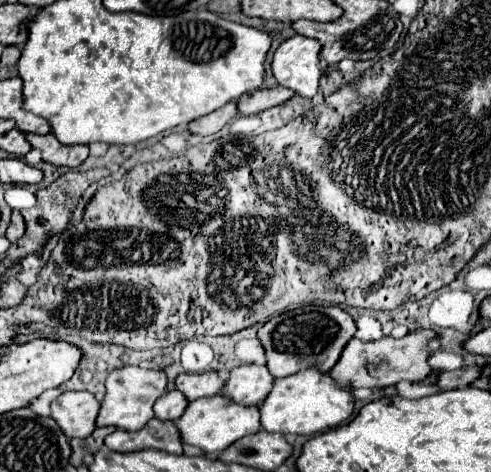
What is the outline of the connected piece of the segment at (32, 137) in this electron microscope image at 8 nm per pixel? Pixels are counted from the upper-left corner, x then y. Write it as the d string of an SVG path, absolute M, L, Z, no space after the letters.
M50 132L46 136L38 134L26 134L26 140L32 148L38 148L42 152L42 160L54 166L68 166L76 168L80 166L88 156L88 146L64 146L56 140L56 136Z

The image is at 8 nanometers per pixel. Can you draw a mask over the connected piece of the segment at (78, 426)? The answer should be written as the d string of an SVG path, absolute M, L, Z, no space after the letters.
M64 392L52 402L52 418L68 438L86 438L96 430L100 402L90 392Z

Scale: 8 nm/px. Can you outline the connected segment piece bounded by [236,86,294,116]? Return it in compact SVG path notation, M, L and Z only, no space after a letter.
M264 88L264 90L254 90L246 96L240 96L238 100L238 114L246 116L246 114L258 114L266 108L284 104L286 100L290 100L294 96L294 92L290 92L288 88Z

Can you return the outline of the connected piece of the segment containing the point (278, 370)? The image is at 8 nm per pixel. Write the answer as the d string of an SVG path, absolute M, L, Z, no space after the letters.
M304 306L298 310L290 310L268 320L260 330L258 338L266 348L268 368L274 378L284 378L296 374L304 368L318 368L330 372L338 362L344 346L356 334L356 324L348 312L336 306Z

